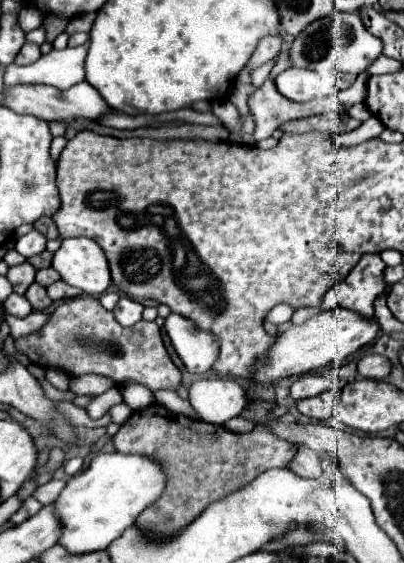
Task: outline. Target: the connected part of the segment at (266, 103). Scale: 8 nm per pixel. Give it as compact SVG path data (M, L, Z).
M266 79L262 87L256 89L256 93L250 95L248 107L254 117L256 129L254 129L254 139L266 139L272 137L272 133L286 121L292 119L302 119L310 115L320 115L326 111L344 111L346 107L340 107L336 97L330 97L326 101L316 101L316 103L294 103L286 97L282 97L274 85L272 79Z

